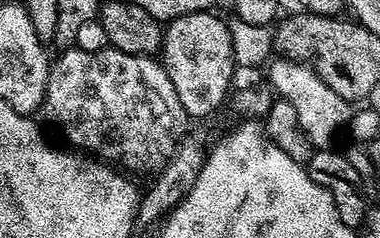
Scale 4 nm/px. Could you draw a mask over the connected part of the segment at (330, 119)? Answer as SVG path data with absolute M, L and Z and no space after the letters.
M277 56L269 60L266 65L268 69L268 81L273 94L277 98L294 103L294 111L298 111L298 123L302 123L302 131L308 136L316 149L327 149L333 144L336 132L347 126L350 121L350 102L342 99L338 91L330 91L326 83L308 65L297 61L291 61L288 57Z

